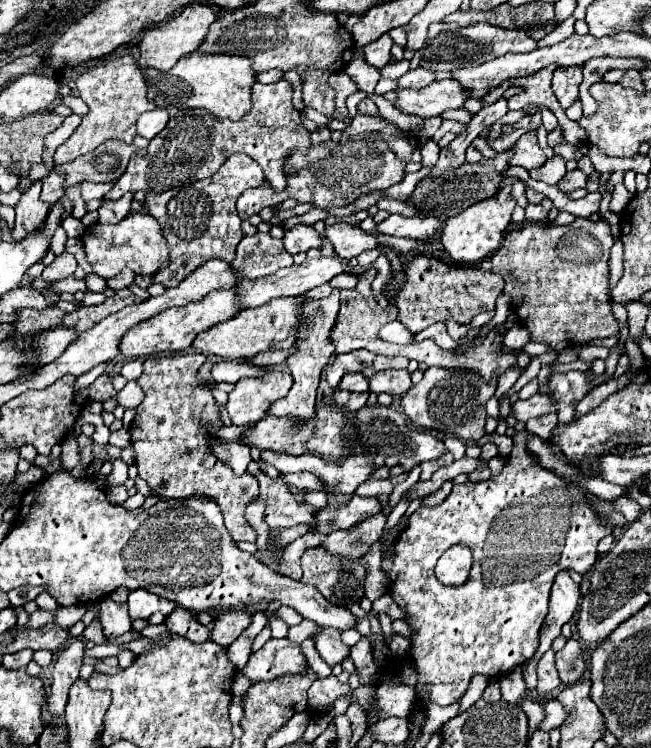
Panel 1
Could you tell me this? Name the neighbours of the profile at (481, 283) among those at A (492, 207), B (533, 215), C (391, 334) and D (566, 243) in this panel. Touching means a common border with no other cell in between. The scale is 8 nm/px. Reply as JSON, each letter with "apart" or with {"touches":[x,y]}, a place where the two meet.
{"A":{"touches":[462,265]},"B":"apart","C":{"touches":[405,327]},"D":{"touches":[499,275]}}

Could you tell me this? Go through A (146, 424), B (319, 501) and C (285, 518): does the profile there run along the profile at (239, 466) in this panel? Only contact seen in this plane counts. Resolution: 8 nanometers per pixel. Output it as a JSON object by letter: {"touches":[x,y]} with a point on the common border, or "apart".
{"A":{"touches":[223,460]},"B":"apart","C":{"touches":[248,465]}}

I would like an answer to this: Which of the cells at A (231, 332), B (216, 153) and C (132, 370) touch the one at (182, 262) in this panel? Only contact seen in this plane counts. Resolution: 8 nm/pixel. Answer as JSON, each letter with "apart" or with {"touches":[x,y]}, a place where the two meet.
{"A":"apart","B":{"touches":[214,173]},"C":"apart"}

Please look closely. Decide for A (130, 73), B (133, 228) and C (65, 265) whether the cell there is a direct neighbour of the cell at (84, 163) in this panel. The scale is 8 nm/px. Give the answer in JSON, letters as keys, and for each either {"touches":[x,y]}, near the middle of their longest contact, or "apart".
{"A":{"touches":[95,148]},"B":"apart","C":"apart"}

